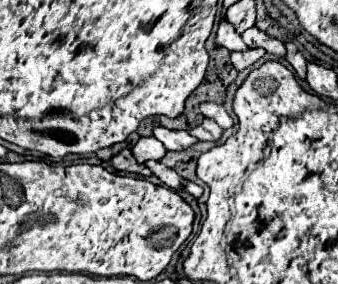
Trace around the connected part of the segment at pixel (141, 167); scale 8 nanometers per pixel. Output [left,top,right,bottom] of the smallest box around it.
[111,148,151,176]

